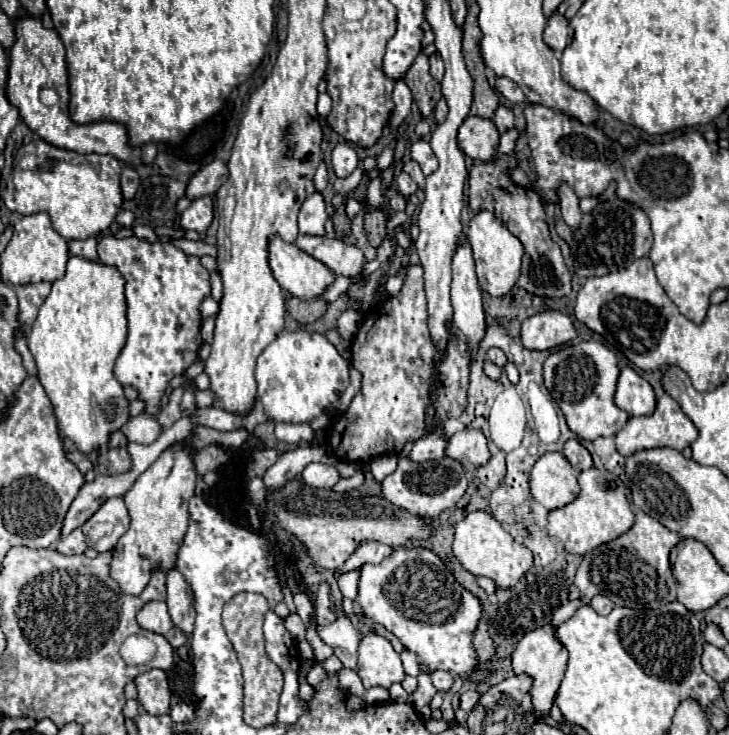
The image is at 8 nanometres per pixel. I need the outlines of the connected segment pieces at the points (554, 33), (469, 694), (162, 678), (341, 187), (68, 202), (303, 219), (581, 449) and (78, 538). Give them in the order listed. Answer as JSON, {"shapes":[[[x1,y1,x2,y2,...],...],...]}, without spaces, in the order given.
{"shapes":[[[555,12,547,20,543,40,549,48,553,48,557,54,561,54,563,48,567,46,567,42,569,42,569,20,565,16,561,16,559,12]],[[467,690,461,694,461,708,465,712,471,712,477,702,479,702,479,692,475,692,475,690]],[[149,670,135,678,139,688,139,704,145,708,145,712,153,716,169,714,171,691,166,672,163,670]],[[359,166,359,168,357,168,355,172,351,172,347,178,337,178,337,180,335,180,335,184,333,184,333,188,335,188,335,192,337,192,337,194,347,196,347,194,351,194,351,192,359,186,361,178,363,178,363,168]],[[35,138,19,148,3,200,11,212,23,216,47,212,65,240,85,240,105,232,121,210,119,176,121,162,111,154,77,154]],[[313,192,299,212,299,232,309,236,325,236,325,220,327,212,323,196]],[[575,438,565,444,563,454,565,454,565,458,571,462,571,466,573,466,575,470,579,470,579,472,589,470,589,468,593,466,593,460,591,460,589,450,587,450,585,446,581,446]],[[81,528,73,530,69,536,61,538,55,544,55,550,61,552,61,554,67,554,67,556,71,556,71,554,83,554,85,548,87,548,87,542,85,542,85,534,83,534]]]}

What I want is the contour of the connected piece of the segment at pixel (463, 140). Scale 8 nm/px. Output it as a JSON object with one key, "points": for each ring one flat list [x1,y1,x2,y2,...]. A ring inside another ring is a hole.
{"points":[[467,116,459,128,459,148,473,160,489,162,499,146,499,132,493,120]]}

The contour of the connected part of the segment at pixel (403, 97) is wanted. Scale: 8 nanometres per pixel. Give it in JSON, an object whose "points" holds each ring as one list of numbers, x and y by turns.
{"points":[[399,80,395,84,395,90,393,90,393,104,395,104,395,108,393,108,393,114,391,114,391,120,389,120,389,124,391,124,393,130,409,116,411,102,413,102,411,90,407,88,407,84,403,80]]}

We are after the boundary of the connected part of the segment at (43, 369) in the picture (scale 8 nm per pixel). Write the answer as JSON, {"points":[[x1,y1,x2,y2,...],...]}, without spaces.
{"points":[[71,256,65,276,53,282,27,336,39,368,39,382,55,408,61,436,85,454,101,450,109,436,129,420,129,402,113,376,115,358,127,338,125,310,123,274,99,260]]}

